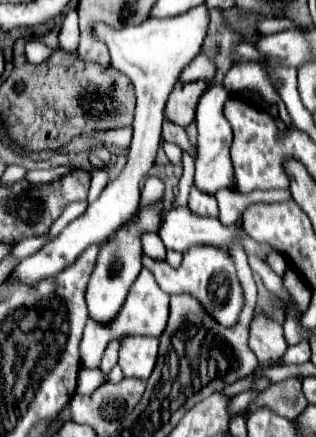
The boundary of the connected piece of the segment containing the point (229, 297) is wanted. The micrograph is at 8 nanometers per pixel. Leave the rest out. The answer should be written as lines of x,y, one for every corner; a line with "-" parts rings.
194,245
184,253
184,261
178,269
172,269
166,261
152,259
146,253
142,253
142,265
154,273
156,283
166,293
182,293
184,291
184,293
194,295
220,325
230,327
238,321
238,317
244,309
244,291
242,291
242,285
236,277
234,261
222,247

